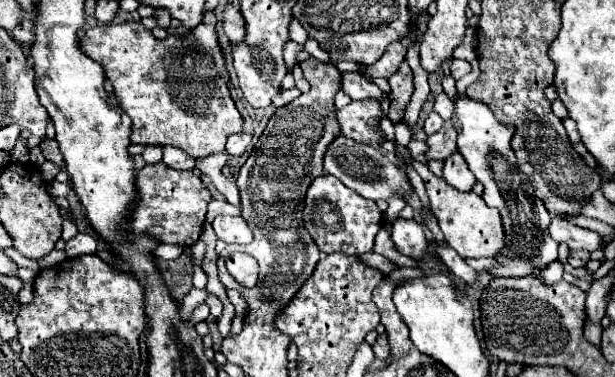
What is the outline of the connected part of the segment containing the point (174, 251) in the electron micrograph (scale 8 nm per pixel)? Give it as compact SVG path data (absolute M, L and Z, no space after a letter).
M157 244L153 248L153 256L155 258L163 258L163 260L175 260L181 254L185 254L183 246L169 246L169 244Z

